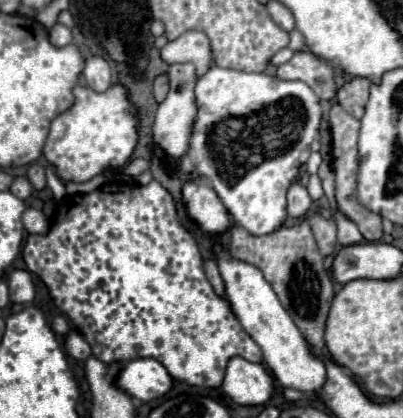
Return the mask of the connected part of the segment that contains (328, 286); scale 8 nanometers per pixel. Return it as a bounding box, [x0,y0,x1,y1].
[230,219,334,351]

